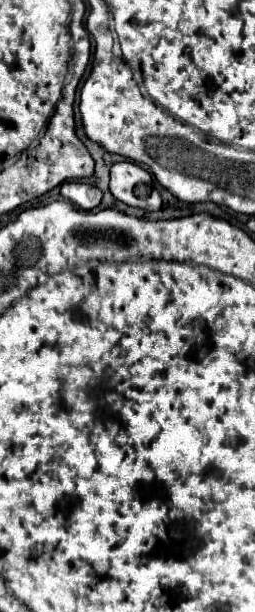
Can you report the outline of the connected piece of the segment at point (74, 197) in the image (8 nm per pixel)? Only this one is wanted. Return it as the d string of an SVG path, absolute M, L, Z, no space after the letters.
M65 182L61 186L61 196L81 210L93 210L101 202L101 190L83 182Z

